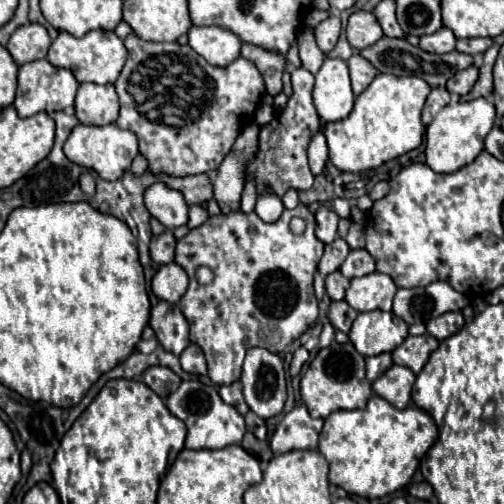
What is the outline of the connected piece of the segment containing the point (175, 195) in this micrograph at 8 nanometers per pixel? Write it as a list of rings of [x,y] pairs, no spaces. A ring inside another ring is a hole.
[[[153,184],[145,192],[145,206],[167,230],[187,224],[189,210],[183,196],[177,190],[169,190],[165,184]]]

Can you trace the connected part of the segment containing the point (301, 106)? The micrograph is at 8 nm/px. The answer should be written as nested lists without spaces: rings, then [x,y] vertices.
[[[291,68],[291,82],[293,82],[293,94],[289,96],[285,108],[279,110],[269,124],[261,126],[257,150],[247,160],[247,166],[245,166],[245,176],[247,180],[255,182],[257,196],[271,192],[283,198],[285,192],[291,188],[311,190],[313,186],[313,174],[309,170],[309,160],[307,160],[307,144],[311,142],[311,136],[315,136],[315,132],[321,132],[323,128],[323,122],[311,100],[315,78],[305,68]]]

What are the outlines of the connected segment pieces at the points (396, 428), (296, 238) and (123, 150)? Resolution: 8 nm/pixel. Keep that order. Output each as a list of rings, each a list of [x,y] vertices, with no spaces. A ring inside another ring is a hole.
[[[373,396],[365,410],[337,410],[325,418],[319,452],[329,462],[331,484],[363,498],[383,498],[411,482],[421,458],[437,438],[437,426],[427,412],[415,406],[399,410],[387,400]]]
[[[299,204],[295,210],[285,210],[275,224],[263,224],[255,212],[243,214],[239,210],[231,214],[219,214],[219,216],[209,218],[203,226],[191,230],[187,236],[183,236],[177,242],[175,262],[183,266],[183,270],[189,274],[189,288],[179,300],[179,308],[189,322],[191,342],[197,344],[207,358],[209,378],[213,384],[219,384],[219,386],[231,384],[241,378],[241,364],[247,352],[247,344],[249,346],[263,344],[271,352],[283,352],[287,342],[299,338],[317,320],[319,308],[317,308],[317,298],[313,292],[313,272],[321,256],[323,256],[323,244],[315,236],[313,214],[303,204]],[[295,216],[303,218],[305,222],[303,234],[293,234],[289,228]],[[199,266],[207,266],[213,272],[211,284],[203,286],[197,282],[195,272]],[[267,326],[273,326],[279,332],[279,342],[275,342],[275,338],[265,336]]]
[[[77,124],[71,132],[71,136],[65,142],[65,156],[87,168],[87,170],[95,170],[103,180],[117,180],[123,176],[123,172],[131,166],[133,158],[139,154],[137,150],[137,138],[133,132],[129,130],[121,130],[117,128],[117,124],[109,124],[109,126],[83,126]]]

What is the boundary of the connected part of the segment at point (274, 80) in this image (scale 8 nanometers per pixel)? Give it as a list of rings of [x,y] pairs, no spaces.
[[[243,44],[241,56],[245,60],[251,60],[259,68],[263,82],[265,82],[265,90],[271,96],[277,96],[281,92],[281,74],[283,74],[283,68],[287,64],[285,58],[281,54],[263,50],[263,48],[253,46],[253,44]]]

